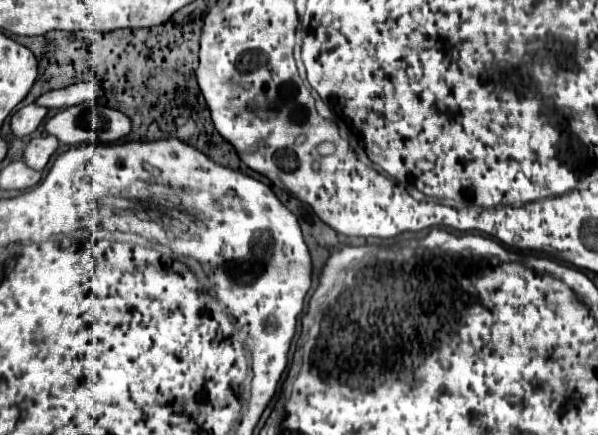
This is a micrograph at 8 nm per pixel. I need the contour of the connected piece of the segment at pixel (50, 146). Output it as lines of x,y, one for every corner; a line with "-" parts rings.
54,136
32,138
24,148
24,162
34,170
42,170
56,148
58,148
58,140

